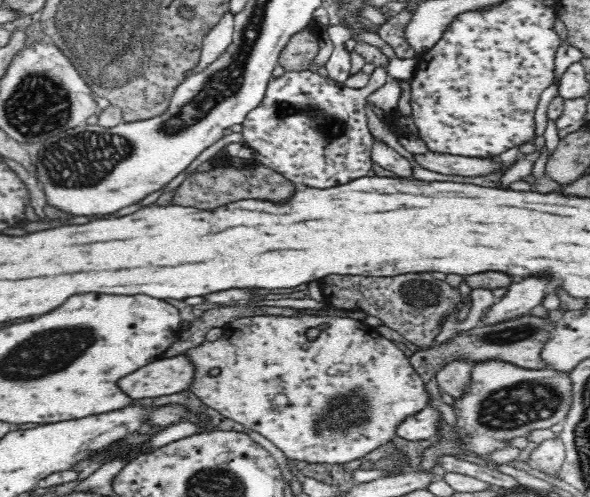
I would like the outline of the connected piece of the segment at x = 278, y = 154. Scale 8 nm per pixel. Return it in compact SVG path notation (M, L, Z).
M377 67L370 75L365 88L349 88L331 78L323 78L316 72L308 70L287 71L283 76L271 78L263 102L256 106L242 122L244 147L254 152L256 163L265 165L282 174L296 185L323 189L361 178L371 172L373 162L373 135L367 127L365 104L367 97L381 85L389 82L386 67Z

